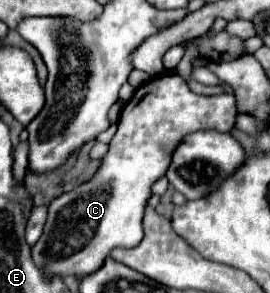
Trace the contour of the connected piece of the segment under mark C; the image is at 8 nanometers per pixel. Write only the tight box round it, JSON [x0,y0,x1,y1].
[31,75,237,277]

